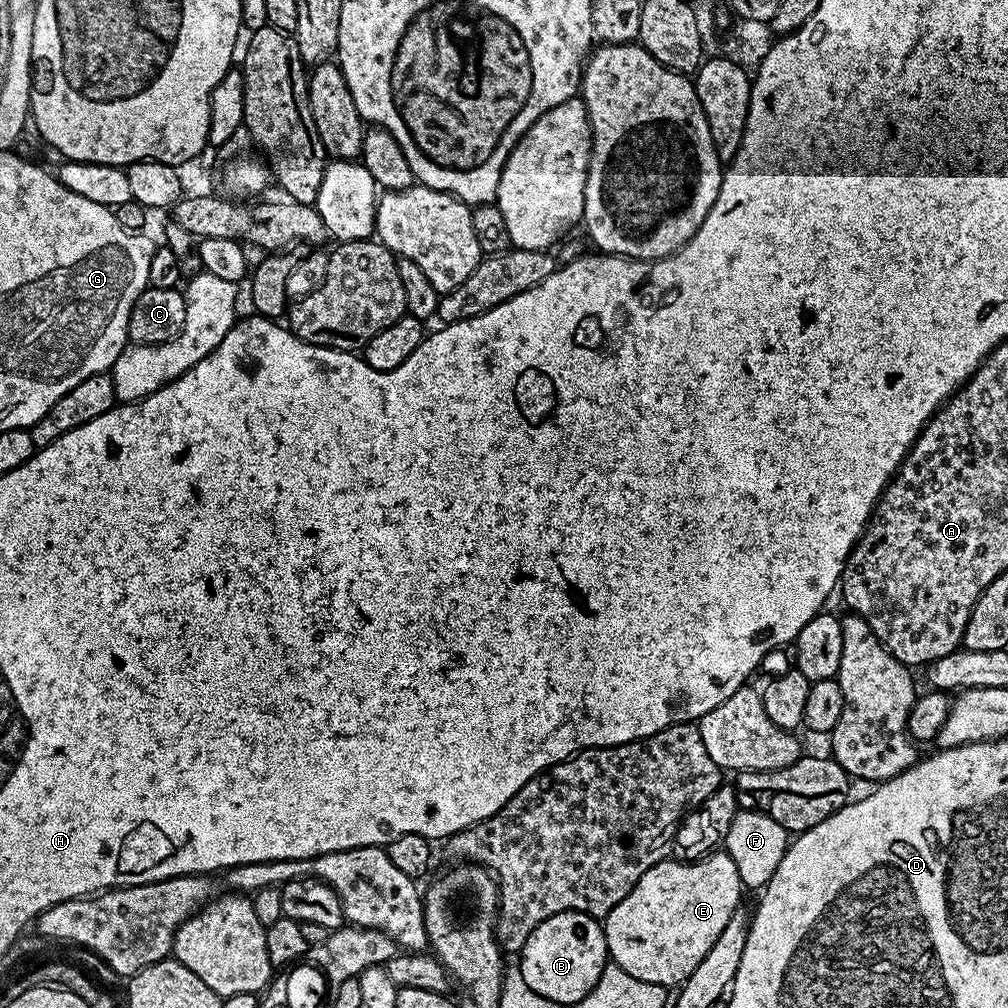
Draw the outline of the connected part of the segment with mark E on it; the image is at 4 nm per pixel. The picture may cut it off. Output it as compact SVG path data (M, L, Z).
M716 850L702 860L685 862L675 858L659 860L603 917L602 927L611 963L618 965L626 974L638 978L642 982L654 982L665 986L679 986L690 974L694 974L694 966L706 958L710 946L718 942L718 934L730 922L736 908L741 907L740 890L742 883L734 862L724 850Z

